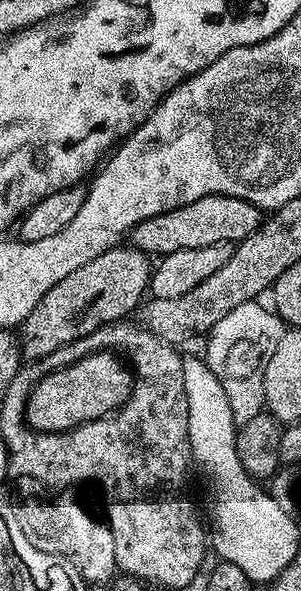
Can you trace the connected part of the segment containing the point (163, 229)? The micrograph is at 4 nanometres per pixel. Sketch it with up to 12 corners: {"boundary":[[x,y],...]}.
{"boundary":[[209,195],[153,215],[130,248],[166,255],[260,232],[264,210]]}

